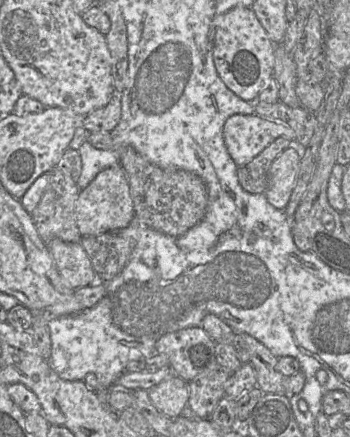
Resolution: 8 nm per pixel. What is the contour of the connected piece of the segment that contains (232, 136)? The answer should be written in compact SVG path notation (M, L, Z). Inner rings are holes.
M234 114L224 123L223 137L227 151L235 164L246 165L279 137L291 140L302 159L306 147L299 144L291 127L265 119L257 114Z

